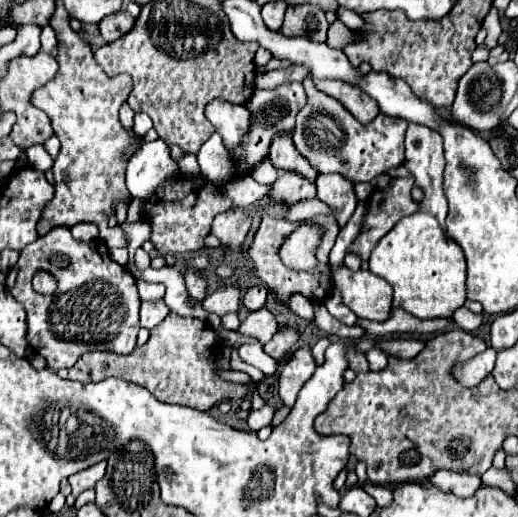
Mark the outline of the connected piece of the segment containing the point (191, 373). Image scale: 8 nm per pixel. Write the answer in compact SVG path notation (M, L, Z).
M170 313L160 325L156 325L156 329L150 331L150 339L142 347L136 347L130 355L116 355L108 351L84 353L80 361L76 361L76 365L68 371L68 377L74 381L100 381L106 377L120 377L124 381L144 385L156 399L164 403L208 411L222 399L242 399L248 393L246 385L228 383L220 379L210 367L208 359L216 357L218 345L220 343L208 323Z

